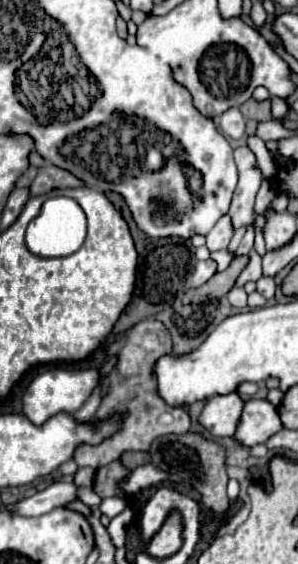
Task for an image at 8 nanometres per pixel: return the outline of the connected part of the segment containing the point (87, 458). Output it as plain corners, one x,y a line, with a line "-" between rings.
149,318
139,324
135,324
125,344
119,350
117,364
113,366
109,374
109,392
103,396
103,402
97,410
97,418
107,418
113,412
127,412
123,418
123,426
117,434
103,440
99,446
79,446
75,452
75,460
79,466
91,466
101,468
107,466
113,460
119,460
123,452
127,450
149,450
149,444
163,434
185,434
189,430
189,414
185,408
169,408
159,396
157,396
157,382
153,374
153,364
159,356
171,352
171,336
167,328

